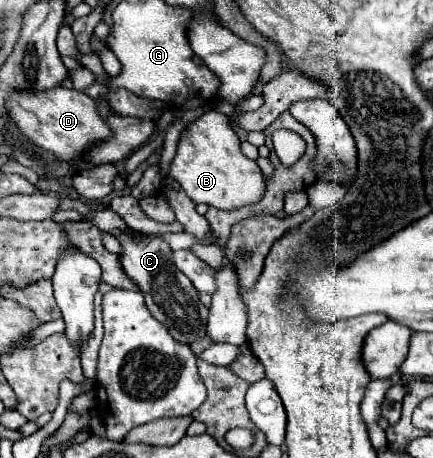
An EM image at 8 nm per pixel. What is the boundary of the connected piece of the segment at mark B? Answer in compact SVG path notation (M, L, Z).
M205 112L197 124L189 124L189 130L181 134L177 156L171 162L169 176L175 178L187 196L197 204L215 206L219 210L237 210L249 204L257 204L265 192L265 180L255 160L249 160L241 148L239 138L231 128L231 122L221 112Z

